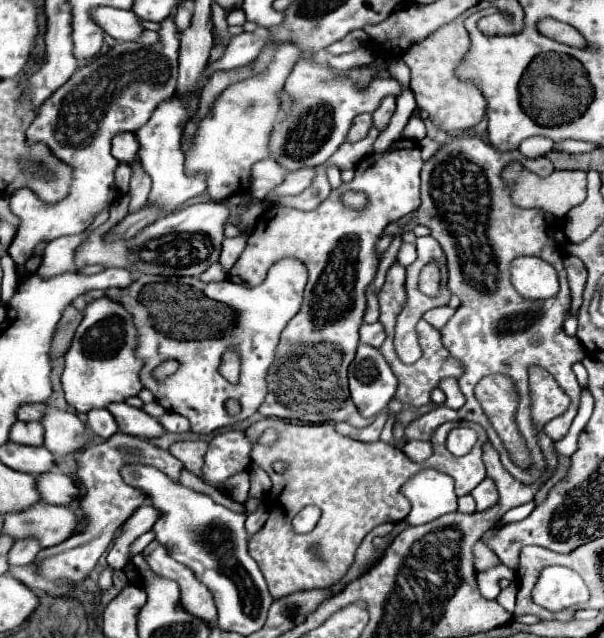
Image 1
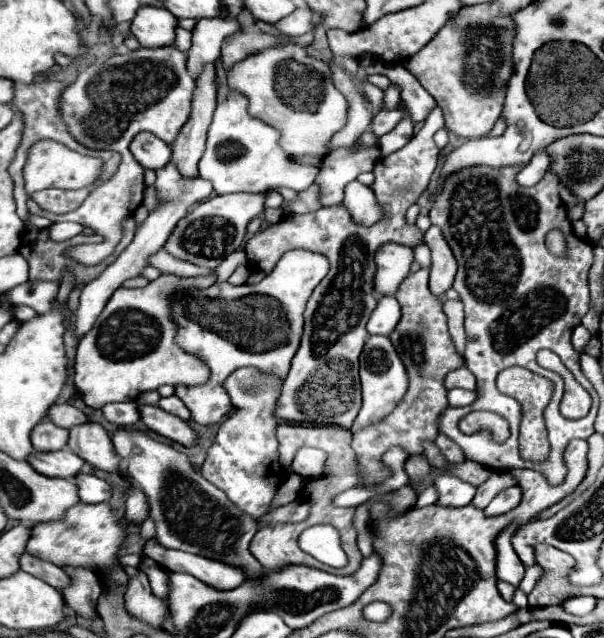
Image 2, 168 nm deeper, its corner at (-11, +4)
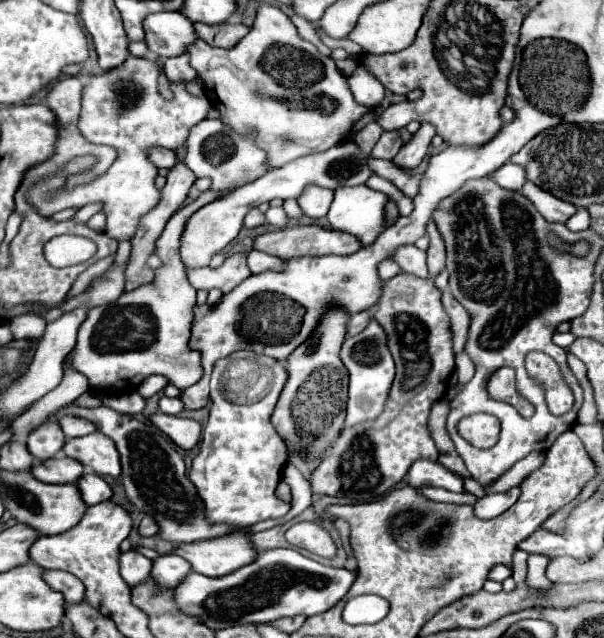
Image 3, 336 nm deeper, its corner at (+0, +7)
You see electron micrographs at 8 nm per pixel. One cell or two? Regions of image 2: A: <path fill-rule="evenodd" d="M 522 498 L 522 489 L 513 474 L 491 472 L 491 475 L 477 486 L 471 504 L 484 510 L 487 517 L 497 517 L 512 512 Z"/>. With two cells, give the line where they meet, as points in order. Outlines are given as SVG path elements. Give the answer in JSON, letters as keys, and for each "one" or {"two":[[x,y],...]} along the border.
{"A":{"two":[[517,486],[513,485],[501,490],[484,509]]}}

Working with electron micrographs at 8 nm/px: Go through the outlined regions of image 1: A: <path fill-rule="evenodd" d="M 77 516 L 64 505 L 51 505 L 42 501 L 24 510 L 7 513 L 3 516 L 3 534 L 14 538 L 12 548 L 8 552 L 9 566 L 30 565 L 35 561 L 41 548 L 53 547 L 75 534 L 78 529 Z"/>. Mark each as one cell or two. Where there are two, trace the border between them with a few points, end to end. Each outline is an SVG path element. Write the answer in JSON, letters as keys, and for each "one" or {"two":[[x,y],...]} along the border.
{"A":{"two":[[14,539],[16,537],[33,536],[40,543],[41,547]]}}

